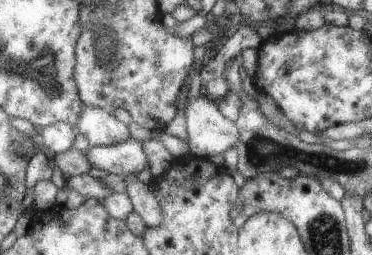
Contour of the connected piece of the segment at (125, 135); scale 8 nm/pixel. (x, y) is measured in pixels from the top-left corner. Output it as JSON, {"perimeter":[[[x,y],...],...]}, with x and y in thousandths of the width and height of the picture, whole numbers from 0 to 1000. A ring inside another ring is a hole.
{"perimeter":[[[220,412],[207,518],[239,549],[242,573],[293,576],[355,545],[344,494],[301,451],[301,431]]]}

